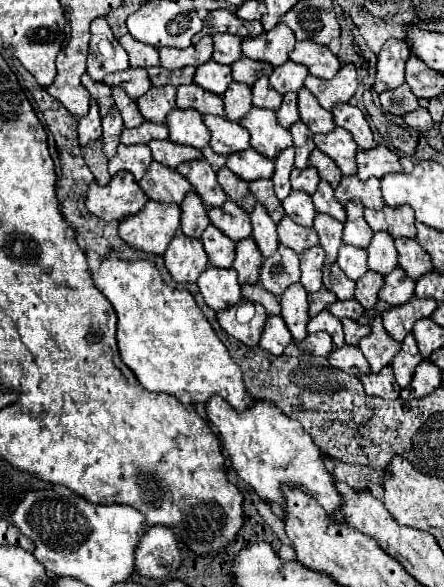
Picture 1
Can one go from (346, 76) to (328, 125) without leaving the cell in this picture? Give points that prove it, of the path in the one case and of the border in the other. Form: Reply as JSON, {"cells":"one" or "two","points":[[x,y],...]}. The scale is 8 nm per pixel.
{"cells":"two","points":[[304,86],[311,93],[313,93],[313,95],[317,98],[317,101],[319,101],[323,109],[331,110]]}

